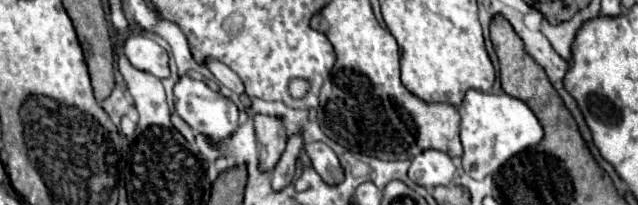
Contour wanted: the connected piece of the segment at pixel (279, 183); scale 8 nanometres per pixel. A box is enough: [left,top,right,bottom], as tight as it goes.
[272,133,302,189]

